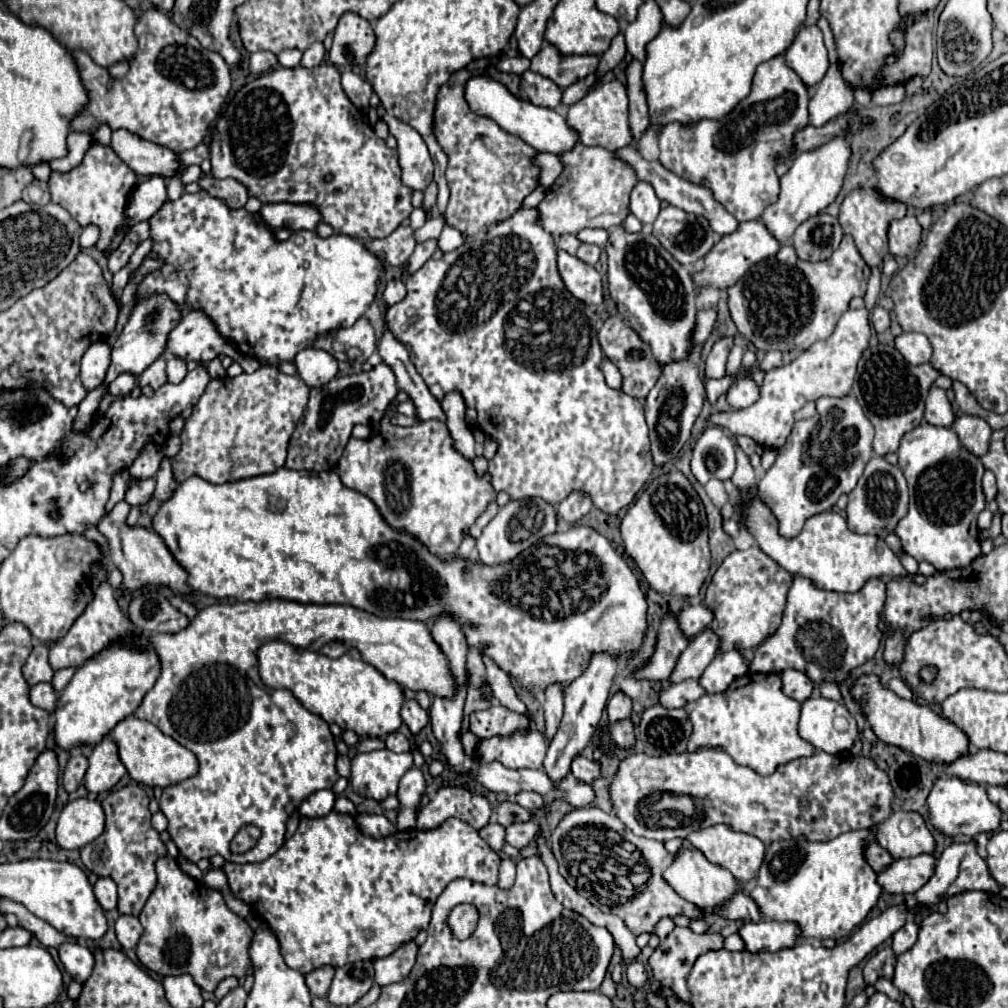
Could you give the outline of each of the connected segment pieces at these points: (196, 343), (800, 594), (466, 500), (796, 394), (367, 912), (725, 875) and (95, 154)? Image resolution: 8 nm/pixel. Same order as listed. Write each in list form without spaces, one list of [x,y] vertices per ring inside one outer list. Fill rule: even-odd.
[[[184,315],[168,335],[166,353],[196,363],[208,363],[220,355],[228,355],[236,361],[240,355],[204,315]]]
[[[794,577],[794,583],[788,591],[788,605],[784,609],[782,625],[778,631],[768,637],[754,653],[754,661],[750,663],[750,671],[756,673],[780,673],[784,669],[798,669],[808,675],[808,679],[814,685],[820,685],[824,681],[830,683],[842,683],[848,679],[850,671],[866,663],[868,659],[874,657],[882,631],[880,631],[880,621],[882,621],[882,609],[884,609],[884,599],[886,599],[886,585],[882,579],[872,577],[864,583],[864,587],[856,593],[836,593],[836,591],[824,591],[812,585],[812,581],[804,577]]]
[[[399,390],[384,417],[374,425],[372,437],[350,437],[336,473],[348,489],[370,497],[392,527],[416,535],[432,553],[452,555],[472,523],[496,501],[496,491],[490,475],[476,475],[472,463],[456,451],[446,423],[434,419],[414,427],[390,423],[398,404],[408,400]]]
[[[866,307],[848,309],[840,317],[834,333],[828,339],[816,341],[808,349],[800,351],[792,363],[766,373],[764,383],[760,387],[760,399],[754,405],[738,411],[712,413],[706,419],[708,425],[720,425],[734,435],[748,435],[758,445],[764,445],[764,447],[772,447],[772,449],[782,447],[786,443],[786,437],[790,435],[794,413],[802,409],[808,401],[816,401],[820,395],[836,397],[836,395],[850,393],[858,359],[870,341],[868,317],[870,317],[870,311]]]
[[[328,813],[326,817],[320,817],[320,819],[300,819],[300,825],[296,829],[296,833],[274,853],[270,855],[266,861],[262,863],[224,863],[224,873],[228,875],[228,883],[230,883],[230,889],[232,893],[246,901],[252,911],[264,919],[270,927],[270,931],[276,935],[278,943],[280,943],[280,953],[286,961],[288,967],[300,971],[302,975],[306,975],[308,971],[316,969],[316,967],[322,967],[322,965],[332,965],[332,967],[338,967],[338,965],[346,965],[348,961],[358,961],[358,959],[378,959],[378,957],[386,957],[390,955],[392,951],[396,951],[402,943],[414,939],[418,935],[420,929],[426,929],[428,923],[430,923],[430,913],[432,913],[432,903],[438,899],[438,895],[444,891],[444,887],[458,879],[458,877],[466,877],[470,881],[478,881],[478,883],[486,883],[486,885],[496,885],[498,883],[498,867],[500,867],[500,855],[496,851],[492,851],[484,841],[482,837],[478,835],[476,829],[472,829],[468,823],[460,821],[460,819],[446,819],[440,827],[436,829],[430,829],[430,831],[418,831],[418,829],[412,829],[412,831],[398,831],[390,837],[382,837],[382,839],[372,839],[372,837],[366,837],[360,833],[360,829],[356,827],[356,821],[350,817],[350,815],[344,815],[344,813]]]
[[[686,849],[686,851],[680,851],[676,853],[676,863],[672,863],[666,871],[664,871],[664,879],[668,881],[668,885],[680,895],[684,897],[686,901],[692,901],[696,903],[700,909],[712,909],[712,907],[718,907],[722,903],[726,903],[734,893],[736,893],[736,879],[734,875],[716,865],[716,863],[710,863],[702,851],[698,849]]]
[[[96,141],[86,151],[80,165],[76,165],[68,173],[52,171],[48,179],[52,203],[62,205],[82,227],[86,227],[88,223],[96,223],[100,227],[100,239],[96,243],[98,249],[108,247],[108,243],[112,243],[112,235],[116,235],[116,227],[120,227],[124,219],[124,207],[134,185],[134,171],[112,151],[110,145],[100,145]]]

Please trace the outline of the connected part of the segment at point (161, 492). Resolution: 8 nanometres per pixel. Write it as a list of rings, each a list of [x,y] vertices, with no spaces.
[[[168,457],[162,461],[158,473],[156,473],[157,484],[156,491],[154,491],[154,497],[158,503],[164,503],[170,499],[170,495],[174,493],[172,489],[172,469],[170,469],[170,461]]]

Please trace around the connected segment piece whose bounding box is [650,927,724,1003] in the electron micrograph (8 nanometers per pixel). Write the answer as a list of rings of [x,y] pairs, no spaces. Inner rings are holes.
[[[674,927],[674,931],[658,945],[650,957],[650,967],[658,983],[664,983],[688,1003],[688,987],[684,975],[692,969],[698,955],[708,947],[724,947],[724,939],[718,933],[696,935],[688,927]]]

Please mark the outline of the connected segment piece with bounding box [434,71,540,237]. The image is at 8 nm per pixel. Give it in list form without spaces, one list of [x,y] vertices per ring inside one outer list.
[[[458,71],[440,89],[436,103],[436,139],[448,155],[446,179],[450,187],[450,201],[446,207],[446,223],[474,237],[484,233],[492,223],[512,217],[524,197],[538,185],[540,169],[532,163],[536,151],[520,137],[500,129],[492,119],[484,119],[470,111],[464,103],[464,83],[474,73],[486,71]]]

